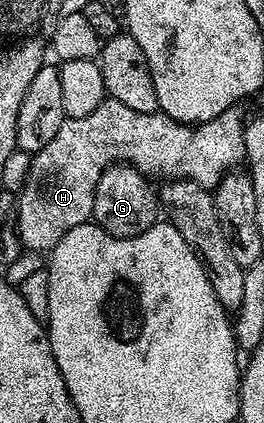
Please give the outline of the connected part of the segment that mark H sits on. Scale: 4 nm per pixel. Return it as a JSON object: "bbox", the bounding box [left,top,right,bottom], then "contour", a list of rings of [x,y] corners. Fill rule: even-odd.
{"bbox":[17,99,245,254],"contour":[[[106,99],[83,119],[66,117],[63,127],[55,134],[55,139],[47,143],[39,152],[29,158],[29,170],[25,172],[25,182],[17,199],[17,222],[22,246],[26,250],[48,254],[63,239],[71,227],[86,224],[93,215],[93,192],[107,167],[124,163],[135,166],[140,173],[150,179],[177,179],[194,181],[204,189],[212,190],[227,174],[238,168],[237,164],[245,161],[245,127],[240,108],[234,107],[223,111],[215,119],[202,125],[184,125],[160,111],[144,113],[134,111],[123,103]]]}

